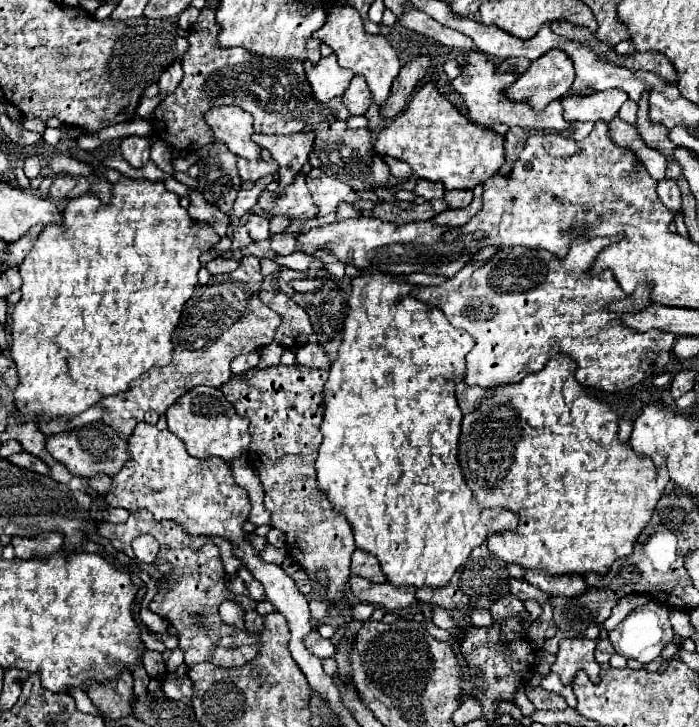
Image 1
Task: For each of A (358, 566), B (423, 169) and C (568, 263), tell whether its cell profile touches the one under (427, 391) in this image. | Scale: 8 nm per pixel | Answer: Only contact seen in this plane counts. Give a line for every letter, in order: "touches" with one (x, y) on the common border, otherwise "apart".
A: touches (376, 559)
B: apart
C: touches (451, 326)

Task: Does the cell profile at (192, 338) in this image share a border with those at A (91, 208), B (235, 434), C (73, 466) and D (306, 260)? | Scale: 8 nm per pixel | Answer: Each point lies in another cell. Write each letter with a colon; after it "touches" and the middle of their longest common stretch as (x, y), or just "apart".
A: touches (156, 365)
B: touches (190, 390)
C: touches (114, 428)
D: apart

